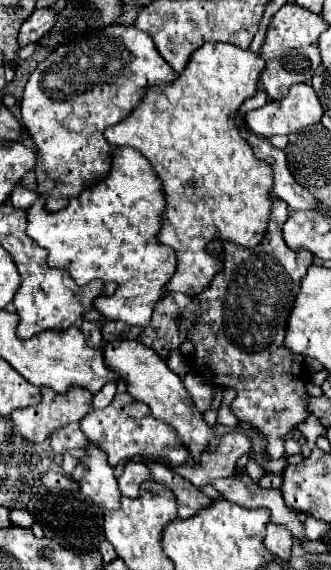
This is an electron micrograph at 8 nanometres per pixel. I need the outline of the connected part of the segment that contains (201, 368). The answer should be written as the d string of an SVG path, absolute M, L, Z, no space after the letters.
M274 200L272 216L268 222L268 230L264 240L258 244L256 250L244 250L236 244L226 244L226 264L224 270L212 280L210 288L206 288L198 296L186 296L186 294L170 294L156 302L152 322L146 328L130 328L122 322L104 322L102 332L112 334L114 340L136 340L142 342L148 348L154 348L164 360L172 350L178 350L178 324L192 324L190 330L186 330L186 336L194 344L194 368L198 374L206 376L210 384L218 388L234 388L236 398L232 402L232 412L240 422L248 422L254 428L258 428L268 438L268 454L278 460L284 456L284 436L302 420L310 416L310 410L304 404L304 398L308 398L306 382L308 372L304 368L304 356L294 354L284 346L286 338L286 326L288 316L292 312L296 294L300 290L300 280L314 264L314 258L310 252L294 252L286 246L282 238L282 226L288 218L286 204L282 200Z

